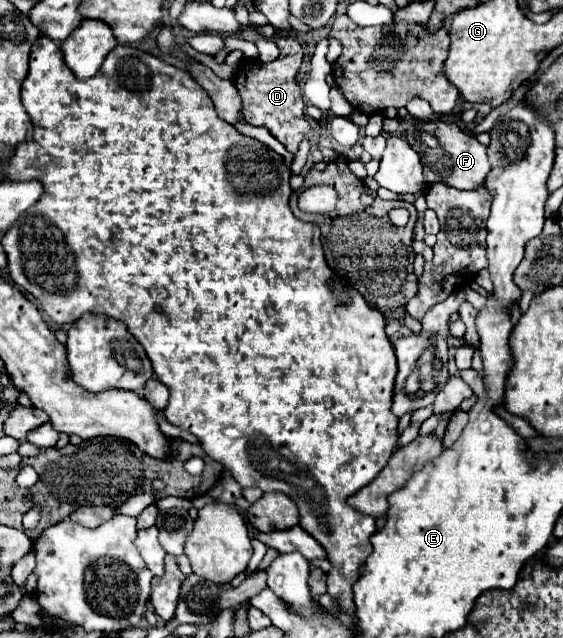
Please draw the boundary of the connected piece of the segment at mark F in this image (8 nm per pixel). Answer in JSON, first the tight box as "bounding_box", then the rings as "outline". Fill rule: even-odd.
{"bounding_box":[406,119,492,191],"outline":[[[438,119],[408,123],[406,141],[420,155],[424,165],[424,179],[428,185],[446,183],[448,187],[470,191],[482,187],[492,169],[488,161],[488,149],[480,145],[476,137],[462,131],[456,123],[442,123]]]}

